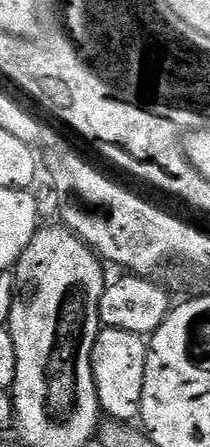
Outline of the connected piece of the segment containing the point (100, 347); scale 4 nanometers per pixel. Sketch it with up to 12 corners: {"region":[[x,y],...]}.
{"region":[[103,328],[92,347],[99,407],[111,422],[142,411],[148,341]]}

